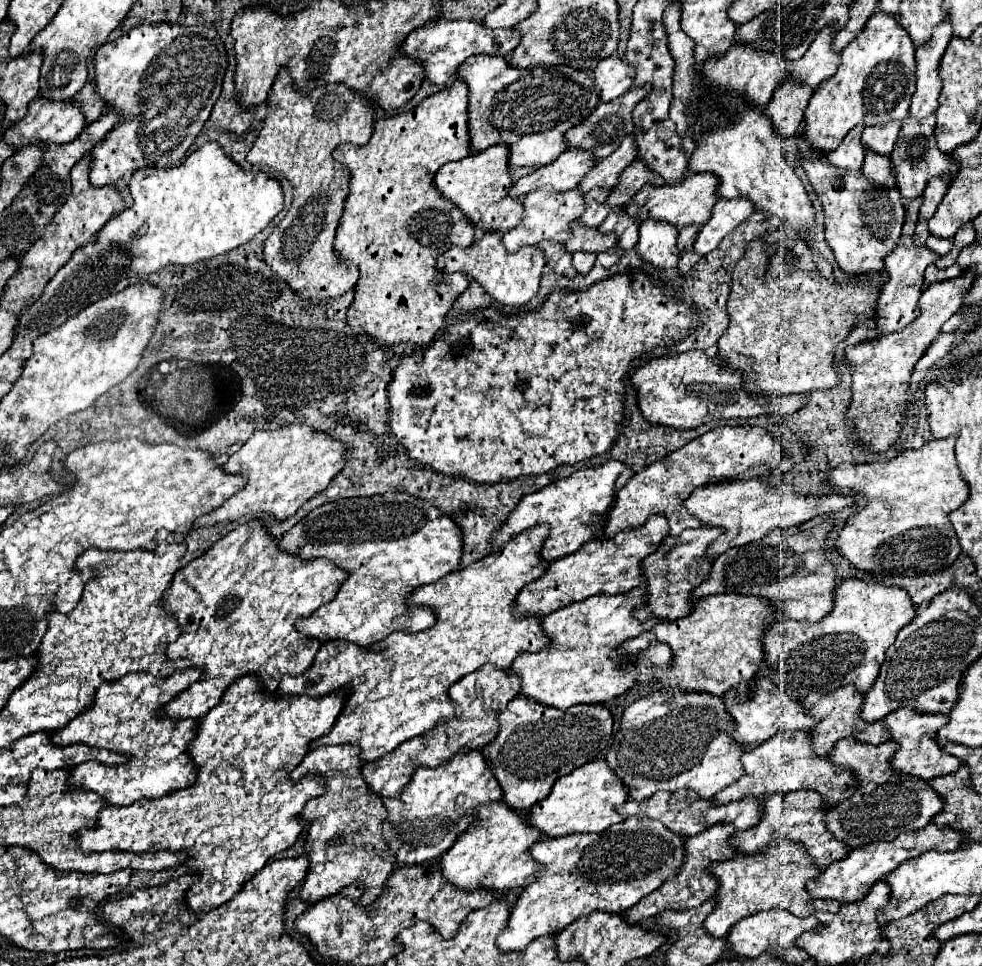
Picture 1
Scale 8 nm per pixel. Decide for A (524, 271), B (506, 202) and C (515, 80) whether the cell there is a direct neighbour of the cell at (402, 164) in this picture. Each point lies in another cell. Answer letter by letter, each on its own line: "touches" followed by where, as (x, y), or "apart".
A: touches (456, 271)
B: touches (450, 199)
C: touches (467, 109)

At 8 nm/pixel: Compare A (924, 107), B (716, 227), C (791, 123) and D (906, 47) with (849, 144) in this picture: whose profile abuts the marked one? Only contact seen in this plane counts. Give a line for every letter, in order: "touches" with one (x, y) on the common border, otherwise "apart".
A: apart
B: apart
C: apart
D: touches (844, 137)

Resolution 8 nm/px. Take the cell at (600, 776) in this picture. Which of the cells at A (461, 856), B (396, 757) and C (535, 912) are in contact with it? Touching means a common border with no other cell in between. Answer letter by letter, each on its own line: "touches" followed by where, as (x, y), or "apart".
A: touches (531, 826)
B: apart
C: touches (585, 832)

